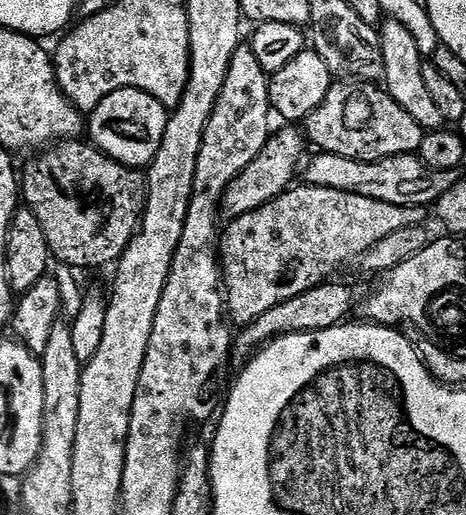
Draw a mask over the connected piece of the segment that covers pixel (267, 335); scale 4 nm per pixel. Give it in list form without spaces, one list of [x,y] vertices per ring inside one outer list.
[[[325,282],[294,298],[286,298],[286,302],[278,302],[274,310],[266,310],[266,314],[262,314],[251,324],[241,327],[234,340],[235,359],[237,356],[240,362],[247,361],[269,340],[274,340],[277,336],[286,336],[289,332],[317,332],[345,323],[351,308],[356,304],[356,292],[348,284],[332,283],[336,282]]]

